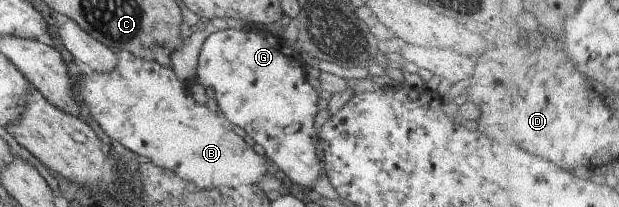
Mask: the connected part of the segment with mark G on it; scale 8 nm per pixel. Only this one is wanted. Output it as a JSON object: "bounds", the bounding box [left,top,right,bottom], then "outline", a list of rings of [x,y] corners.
{"bounds":[196,26,322,189],"outline":[[[241,26],[210,34],[202,43],[196,82],[214,90],[219,113],[230,126],[240,126],[251,143],[264,148],[265,158],[279,175],[286,175],[298,187],[312,189],[322,168],[316,151],[318,142],[314,118],[318,113],[318,91],[308,82],[307,66],[298,52],[272,33]]]}

